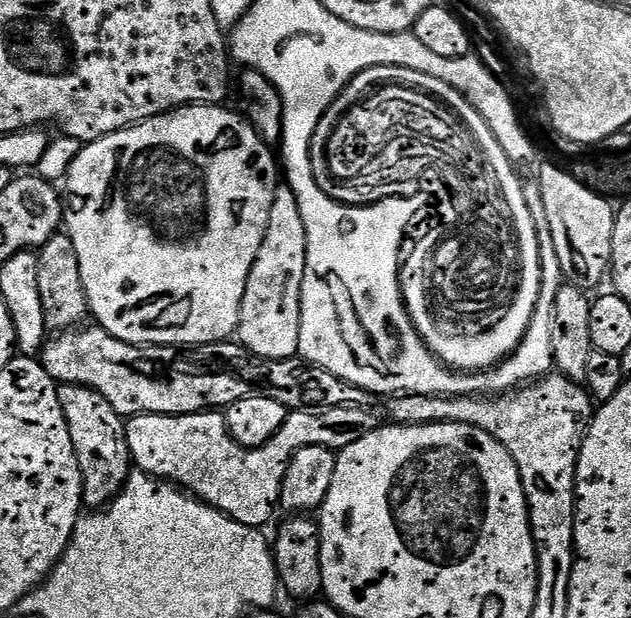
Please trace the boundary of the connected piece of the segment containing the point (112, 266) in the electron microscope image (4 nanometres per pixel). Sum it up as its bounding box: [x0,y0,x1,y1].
[64,104,280,346]

